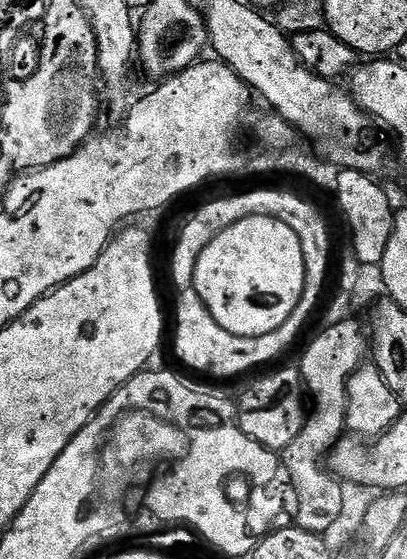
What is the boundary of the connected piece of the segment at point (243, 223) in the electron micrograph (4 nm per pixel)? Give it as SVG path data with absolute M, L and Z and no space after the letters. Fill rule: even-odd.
M247 216L234 225L227 226L208 246L196 253L197 265L194 270L192 288L203 298L211 318L236 336L255 338L271 334L291 318L295 306L299 306L305 289L305 267L303 246L299 246L299 234L279 222L274 216Z

